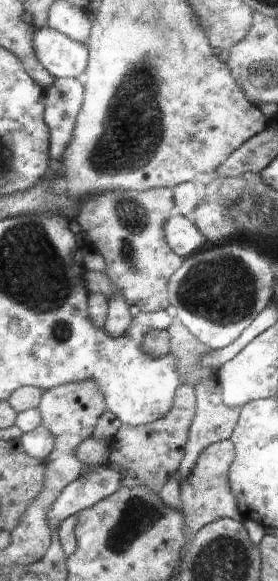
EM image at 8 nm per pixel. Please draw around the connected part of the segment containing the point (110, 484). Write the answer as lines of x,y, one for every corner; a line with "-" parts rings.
107,464
90,472
87,476
74,480
61,491
48,510
48,523
57,532
61,523
71,515
95,506
119,489
122,475

